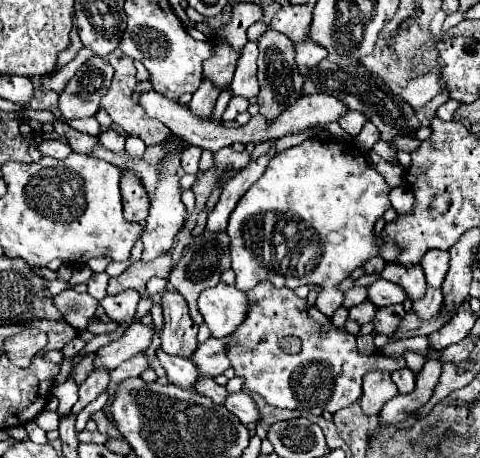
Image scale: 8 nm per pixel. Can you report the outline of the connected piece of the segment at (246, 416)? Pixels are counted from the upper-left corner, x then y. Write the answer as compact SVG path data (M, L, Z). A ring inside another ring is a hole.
M230 392L224 404L232 414L236 414L240 418L242 424L256 424L258 422L258 408L246 392Z

